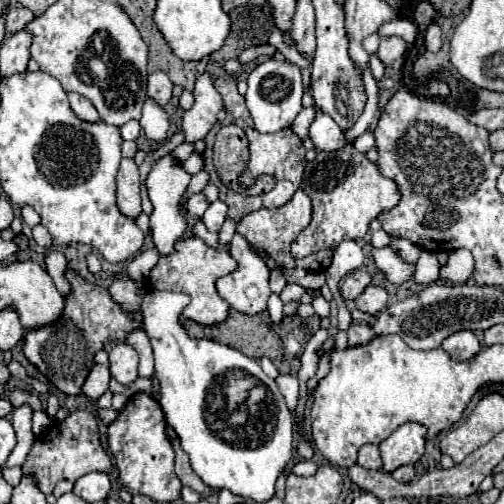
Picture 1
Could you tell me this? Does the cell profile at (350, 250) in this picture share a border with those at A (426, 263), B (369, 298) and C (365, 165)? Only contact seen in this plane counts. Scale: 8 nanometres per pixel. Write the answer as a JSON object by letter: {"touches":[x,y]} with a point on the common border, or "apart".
{"A":"apart","B":"apart","C":{"touches":[343,240]}}

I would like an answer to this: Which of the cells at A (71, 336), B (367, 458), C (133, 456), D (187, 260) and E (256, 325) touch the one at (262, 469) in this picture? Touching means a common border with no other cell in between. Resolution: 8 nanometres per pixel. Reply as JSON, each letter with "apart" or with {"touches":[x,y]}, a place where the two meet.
{"A":{"touches":[142,317]},"B":"apart","C":{"touches":[163,411]},"D":{"touches":[175,291]},"E":{"touches":[217,341]}}

